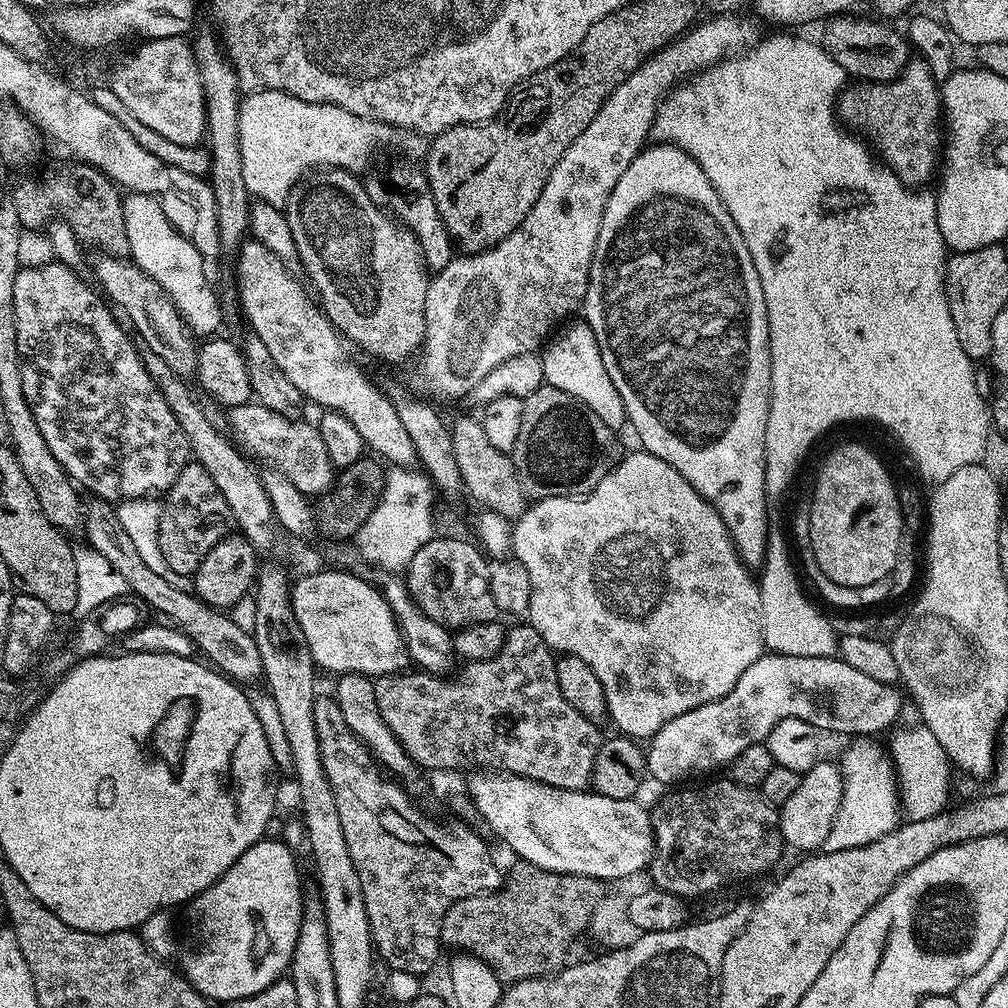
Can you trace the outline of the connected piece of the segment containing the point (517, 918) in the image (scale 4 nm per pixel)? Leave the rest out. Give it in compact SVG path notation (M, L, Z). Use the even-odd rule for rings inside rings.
M516 862L512 869L507 869L506 875L503 877L502 883L495 892L485 892L479 896L471 896L470 898L462 898L458 902L454 902L454 906L450 906L450 910L446 910L446 914L440 923L440 943L445 949L456 948L461 953L476 956L482 962L492 968L492 972L501 982L508 984L516 984L520 980L529 980L530 978L538 978L539 976L554 976L561 968L565 967L566 961L569 959L568 947L576 940L576 935L587 929L591 922L591 914L594 913L594 908L602 901L601 881L590 878L589 876L575 876L574 874L554 874L550 870L542 870L533 864L525 864Z

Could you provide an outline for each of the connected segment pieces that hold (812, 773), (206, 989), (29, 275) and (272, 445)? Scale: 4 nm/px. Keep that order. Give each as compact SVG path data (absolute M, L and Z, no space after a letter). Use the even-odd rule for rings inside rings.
M827 758L817 760L810 770L803 773L798 788L786 802L779 805L780 833L789 849L797 848L800 854L812 854L823 849L826 834L830 834L830 826L834 826L834 818L838 814L838 806L842 800L842 774L839 763L832 764Z
M259 840L226 874L222 874L202 894L198 894L186 905L188 924L192 933L188 936L188 949L178 956L179 967L185 980L189 980L194 990L205 1000L227 1002L250 998L275 980L281 979L289 971L290 958L296 953L302 929L300 923L306 919L304 910L305 893L300 893L300 874L296 871L295 851L279 840Z
M59 262L51 263L40 264L37 268L21 267L20 273L14 278L14 330L18 332L18 362L22 370L22 394L26 394L26 402L34 414L34 422L38 422L38 430L42 430L42 438L46 438L46 446L50 446L50 454L58 458L64 471L81 489L89 488L92 491L91 495L101 500L119 502L129 498L148 498L153 494L167 493L168 487L176 481L178 474L190 460L188 439L182 426L178 426L178 418L174 410L170 410L154 378L150 378L144 365L142 352L136 349L135 342L124 333L123 326L116 321L117 313L110 307L109 301L91 283L88 285L80 277L81 273L77 269L68 268Z
M249 402L242 406L234 406L227 409L228 424L232 427L230 436L233 441L249 457L257 456L260 460L265 460L265 465L271 466L275 471L281 472L284 476L294 482L294 486L298 486L298 490L302 490L302 494L309 498L319 498L332 487L334 483L334 469L330 462L330 454L326 454L326 446L322 443L322 434L319 427L315 423L307 424L301 418L293 418L283 416L282 414L274 414L274 410L266 410L266 406Z

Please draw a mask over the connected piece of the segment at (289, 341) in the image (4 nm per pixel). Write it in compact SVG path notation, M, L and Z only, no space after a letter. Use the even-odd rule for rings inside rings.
M255 238L245 239L234 259L236 292L240 295L240 306L252 327L249 328L251 335L262 338L262 343L266 350L270 350L274 362L278 362L282 374L286 374L286 378L298 386L305 401L313 400L321 404L321 409L340 412L350 418L358 434L362 434L365 445L381 461L398 468L415 465L414 442L410 442L410 434L406 434L394 406L381 389L379 392L368 381L363 370L354 361L348 360L340 333L318 307L317 301L304 293L305 285L300 285L288 273L289 265Z

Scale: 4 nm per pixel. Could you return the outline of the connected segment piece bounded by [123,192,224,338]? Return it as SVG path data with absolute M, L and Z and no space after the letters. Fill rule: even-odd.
M128 192L123 197L126 218L126 238L130 238L130 259L137 264L174 302L178 314L187 322L188 328L197 337L212 338L217 335L224 312L220 300L208 281L204 269L205 257L185 236L173 226L162 212L162 206L152 196L141 192Z

